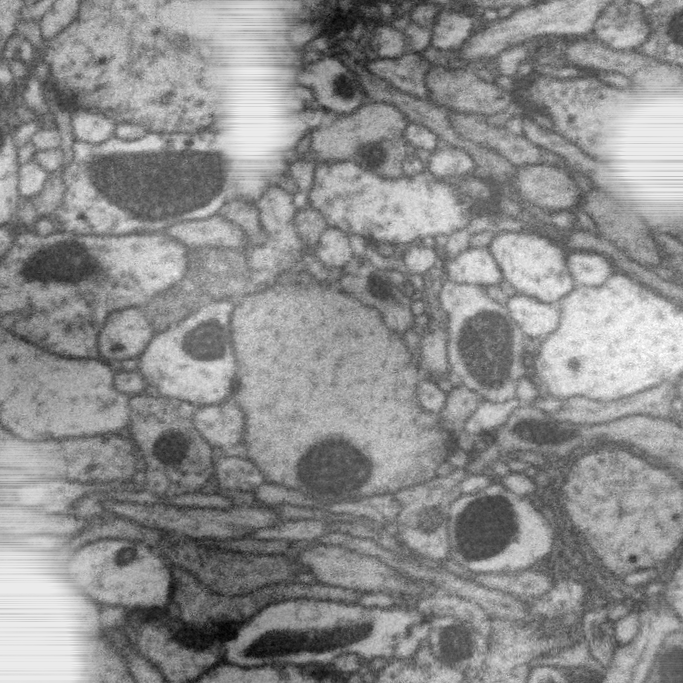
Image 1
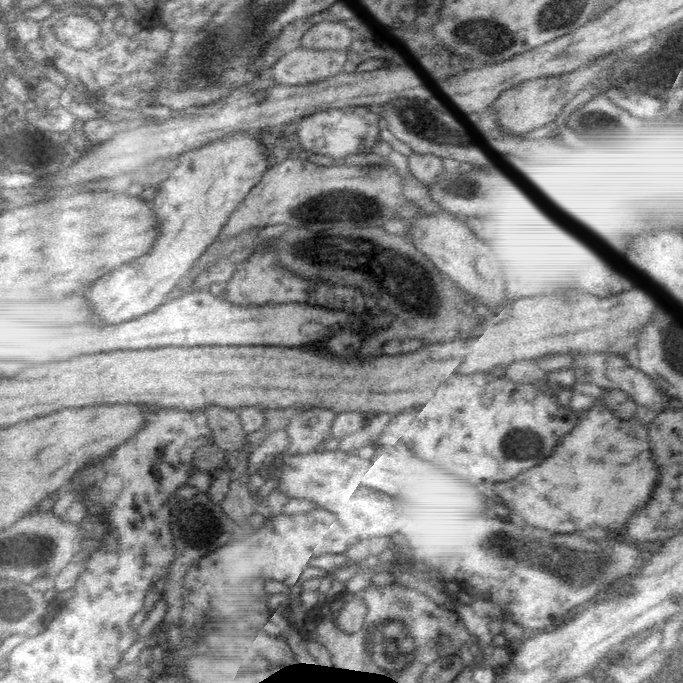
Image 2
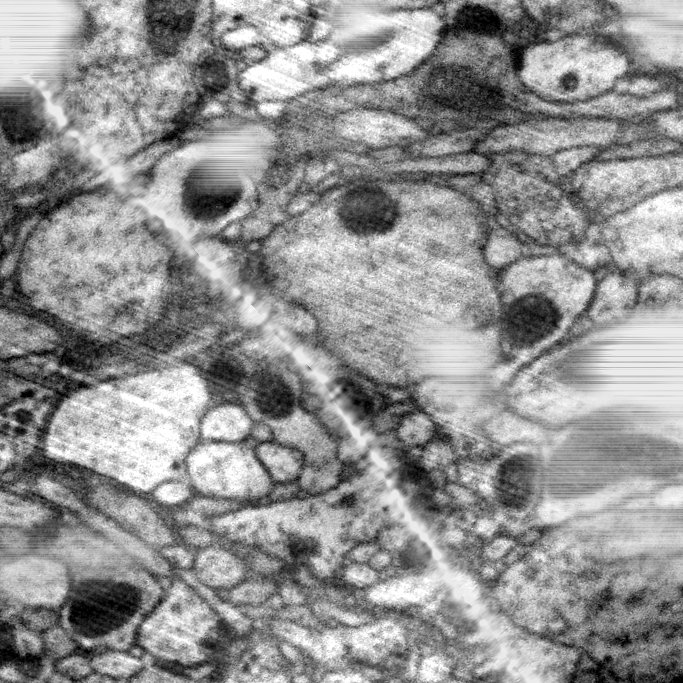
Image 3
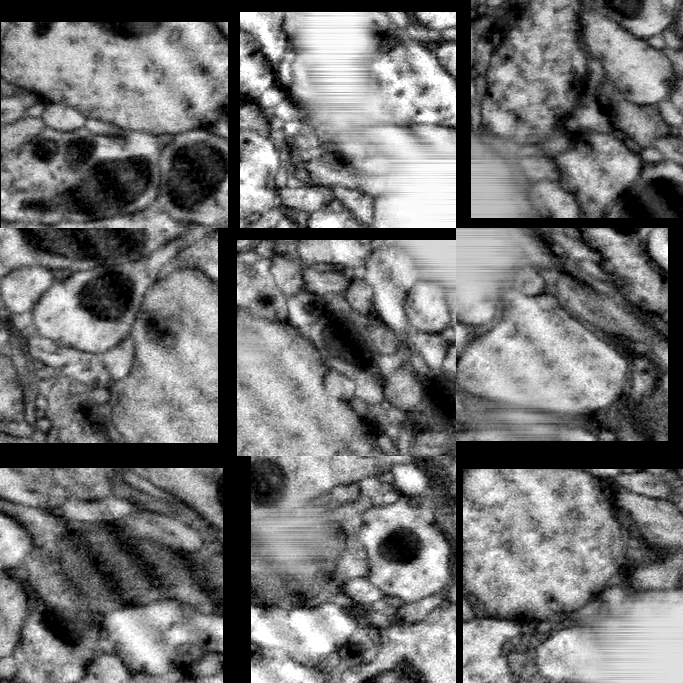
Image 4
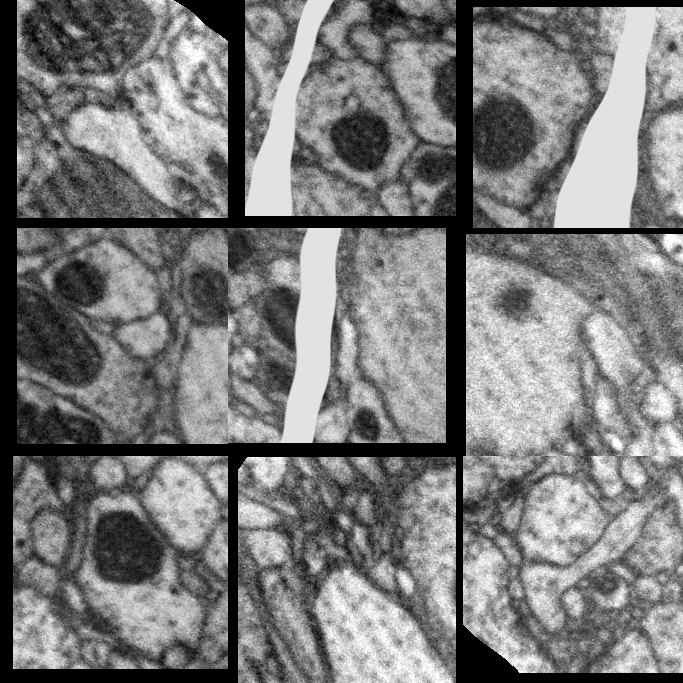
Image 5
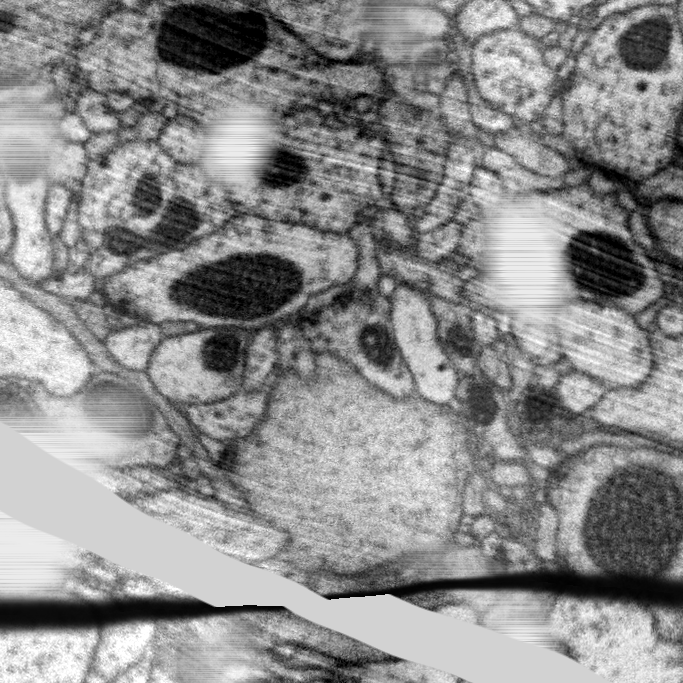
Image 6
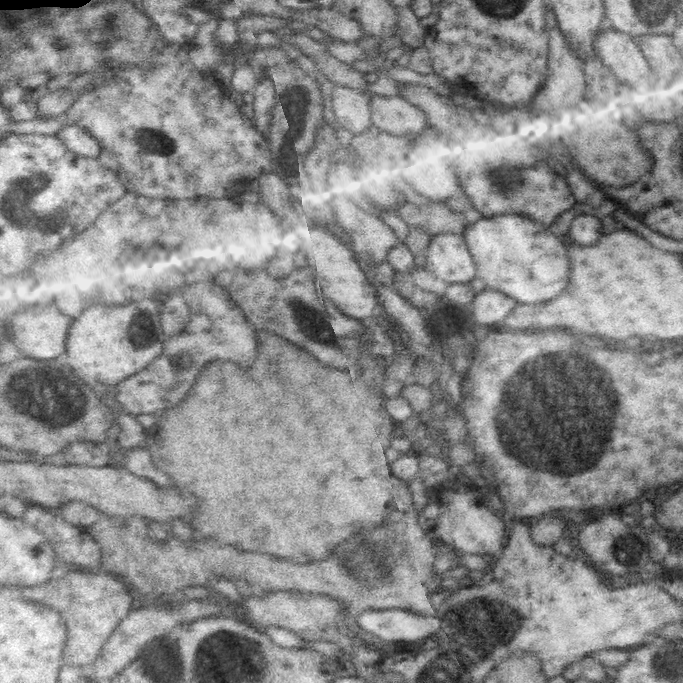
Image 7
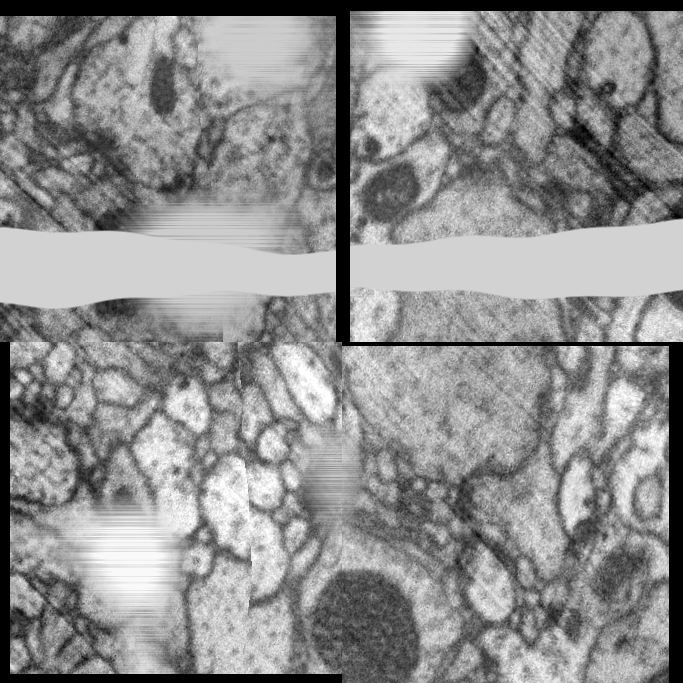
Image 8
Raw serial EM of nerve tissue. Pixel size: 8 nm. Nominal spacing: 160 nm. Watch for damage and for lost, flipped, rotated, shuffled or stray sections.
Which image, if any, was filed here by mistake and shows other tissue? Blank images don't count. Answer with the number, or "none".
2

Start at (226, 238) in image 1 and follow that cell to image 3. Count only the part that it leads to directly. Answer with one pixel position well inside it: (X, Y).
(506, 428)

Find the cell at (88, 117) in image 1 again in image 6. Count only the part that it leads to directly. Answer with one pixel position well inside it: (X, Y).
(185, 139)

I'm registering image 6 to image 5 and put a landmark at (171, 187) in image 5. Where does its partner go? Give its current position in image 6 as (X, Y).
(329, 676)

